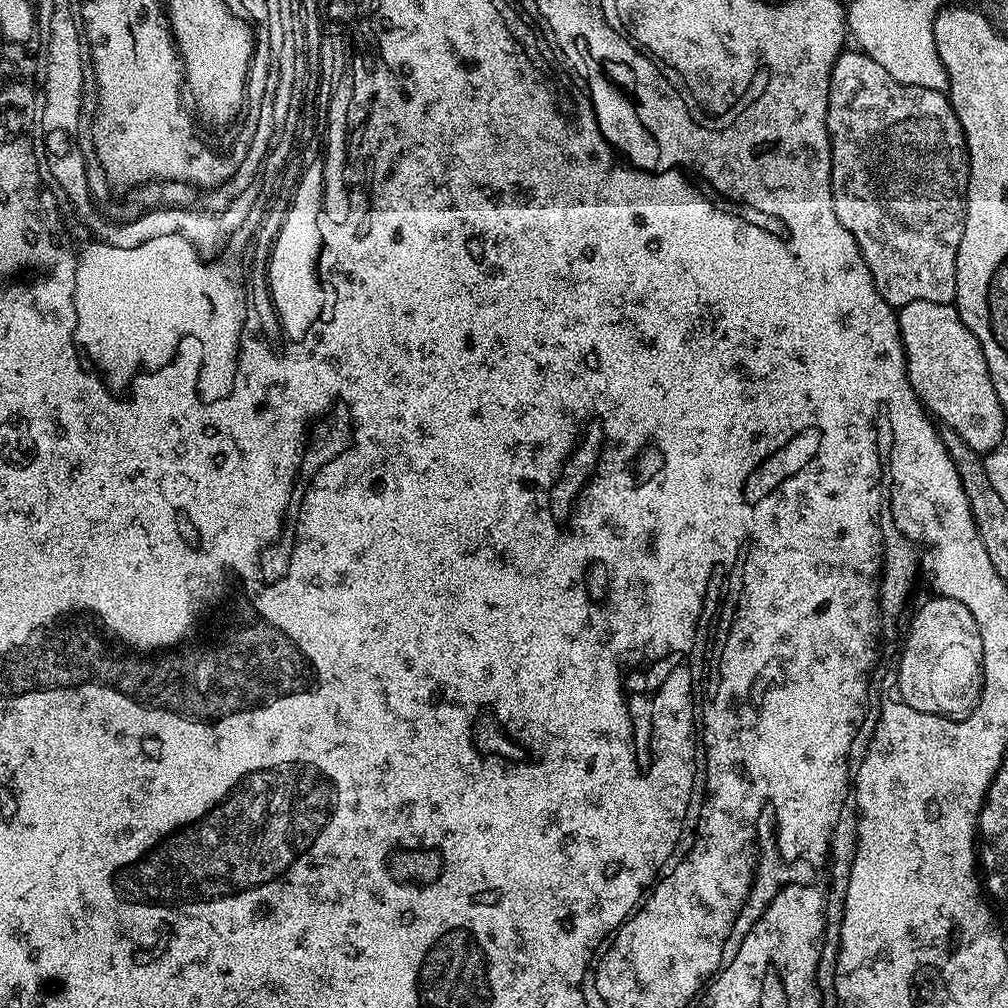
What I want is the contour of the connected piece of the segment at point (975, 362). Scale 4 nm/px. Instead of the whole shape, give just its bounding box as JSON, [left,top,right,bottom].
[898,302,1005,454]

